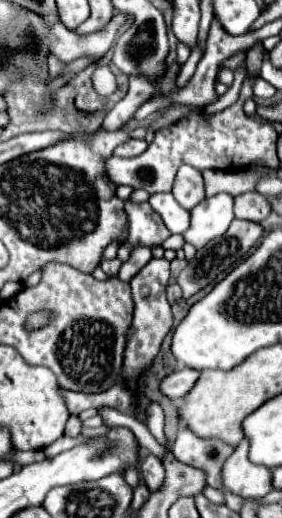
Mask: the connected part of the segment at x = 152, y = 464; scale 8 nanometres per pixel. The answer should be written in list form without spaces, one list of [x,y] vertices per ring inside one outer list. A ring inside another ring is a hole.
[[[148,454],[146,460],[140,464],[140,476],[146,482],[146,486],[150,488],[150,492],[160,490],[160,486],[164,482],[164,466],[162,466],[162,462],[156,456]]]

